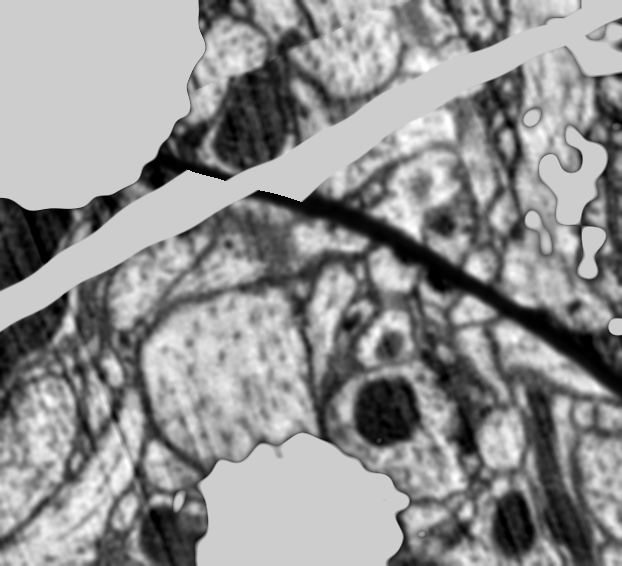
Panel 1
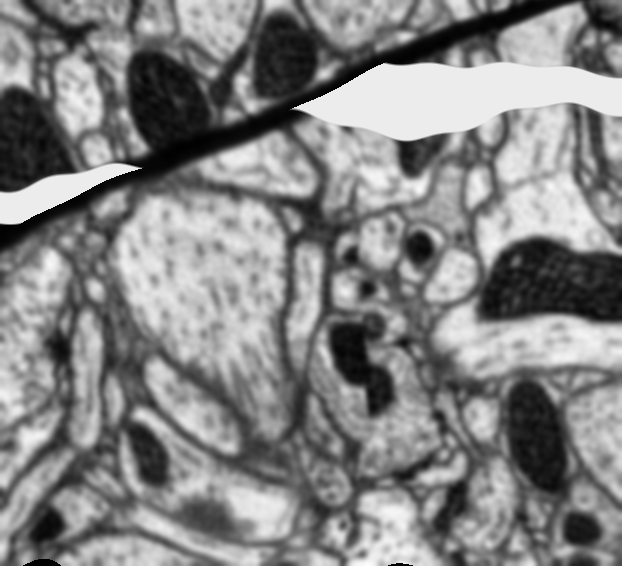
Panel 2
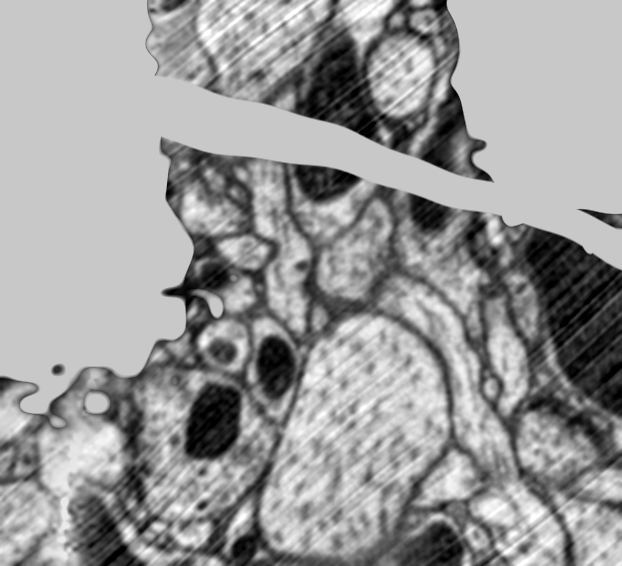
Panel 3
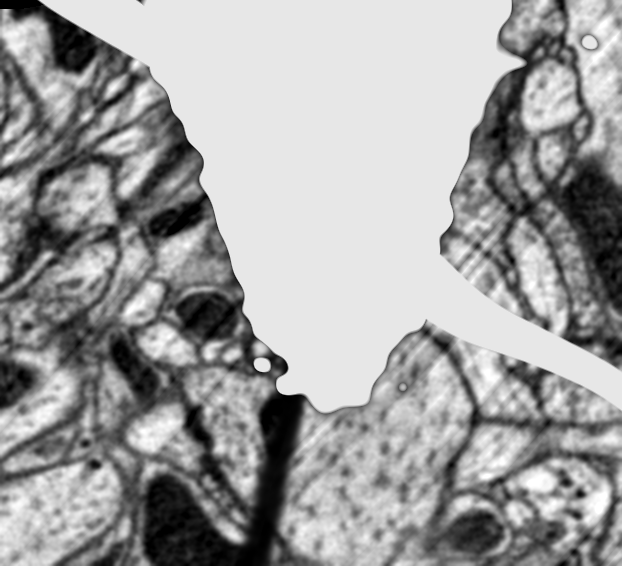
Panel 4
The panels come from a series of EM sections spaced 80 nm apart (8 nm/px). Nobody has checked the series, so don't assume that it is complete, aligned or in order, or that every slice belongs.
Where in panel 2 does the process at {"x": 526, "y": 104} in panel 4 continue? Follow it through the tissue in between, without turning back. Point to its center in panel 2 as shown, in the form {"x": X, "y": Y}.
{"x": 79, "y": 99}

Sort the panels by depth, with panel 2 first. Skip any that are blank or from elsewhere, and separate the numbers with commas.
2, 1, 3, 4

